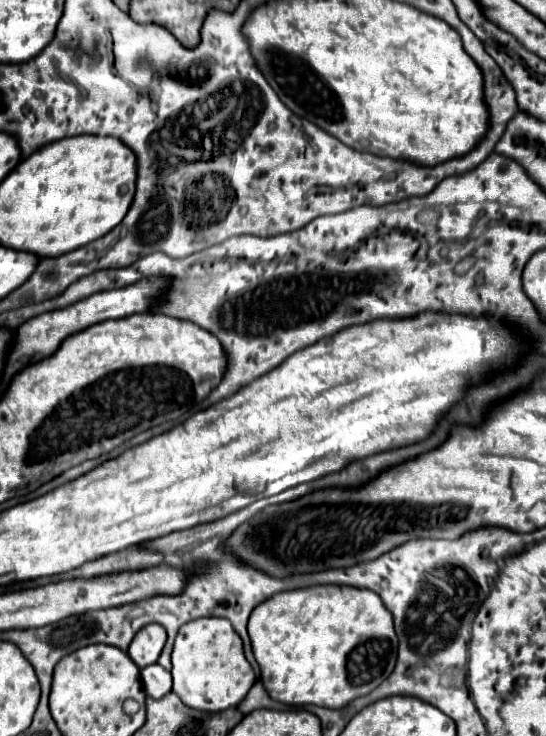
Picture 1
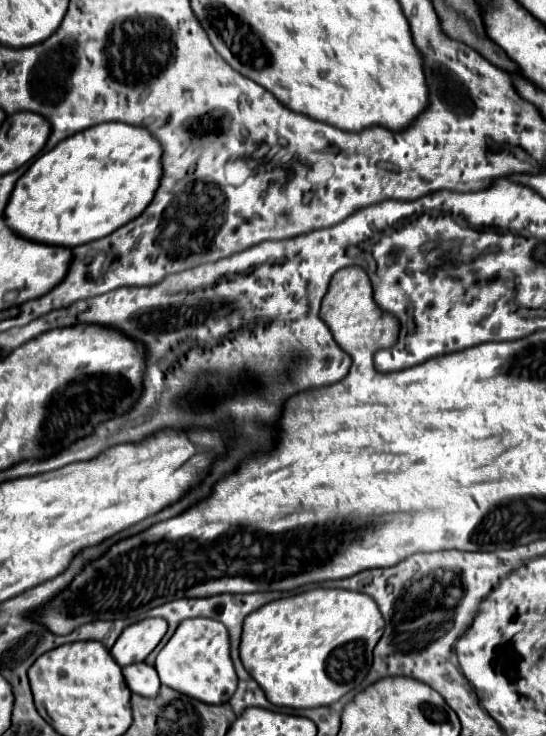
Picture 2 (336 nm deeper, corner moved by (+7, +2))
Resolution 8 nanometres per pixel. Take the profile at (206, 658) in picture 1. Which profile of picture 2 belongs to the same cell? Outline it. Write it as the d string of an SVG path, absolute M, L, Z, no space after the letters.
M207 617L185 619L167 645L159 651L155 669L163 685L211 705L227 703L237 689L237 673L229 657L227 627Z

